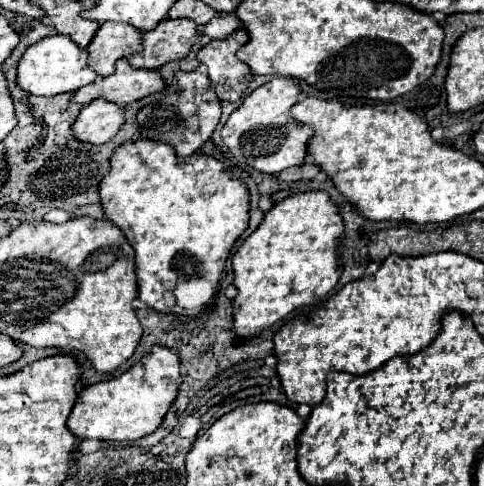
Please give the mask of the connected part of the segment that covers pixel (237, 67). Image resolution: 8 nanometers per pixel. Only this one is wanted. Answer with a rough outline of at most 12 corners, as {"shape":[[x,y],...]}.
{"shape":[[239,25],[197,53],[221,101],[239,101],[253,73],[235,55],[247,41]]}

